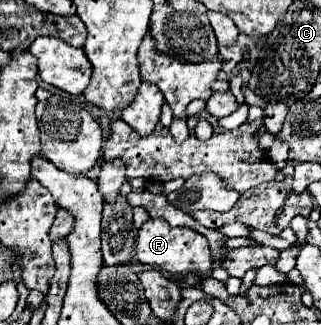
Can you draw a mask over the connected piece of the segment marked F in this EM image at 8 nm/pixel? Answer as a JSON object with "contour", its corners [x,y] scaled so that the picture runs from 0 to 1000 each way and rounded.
{"contour":[[[464,671],[433,702],[421,775],[427,775],[427,794],[439,812],[458,812],[458,818],[477,818],[489,831],[551,843],[551,849],[614,843],[626,855],[645,855],[664,825],[664,800],[651,788],[651,751],[645,751],[639,726],[626,726],[620,714],[607,714],[595,702],[570,702],[570,695],[539,702],[495,671]]]}

